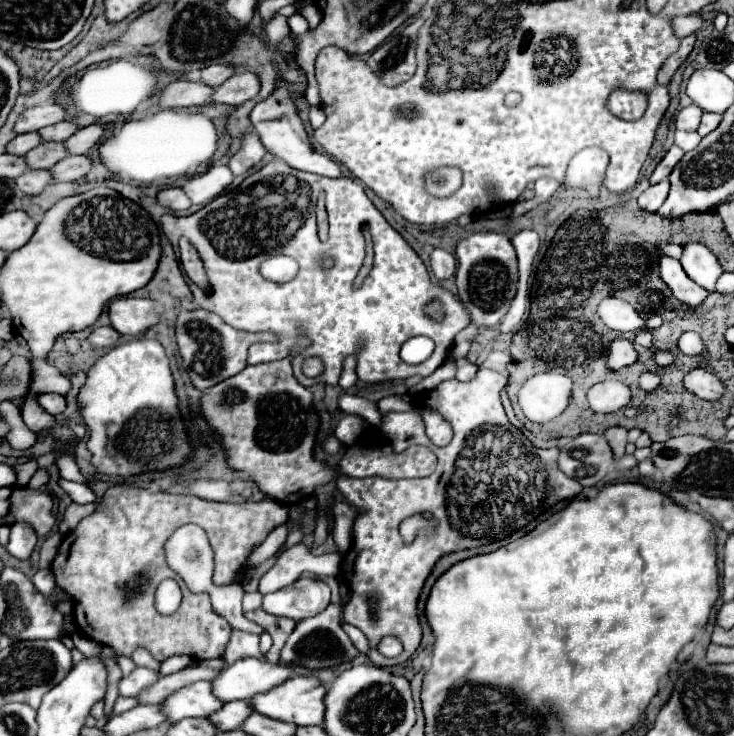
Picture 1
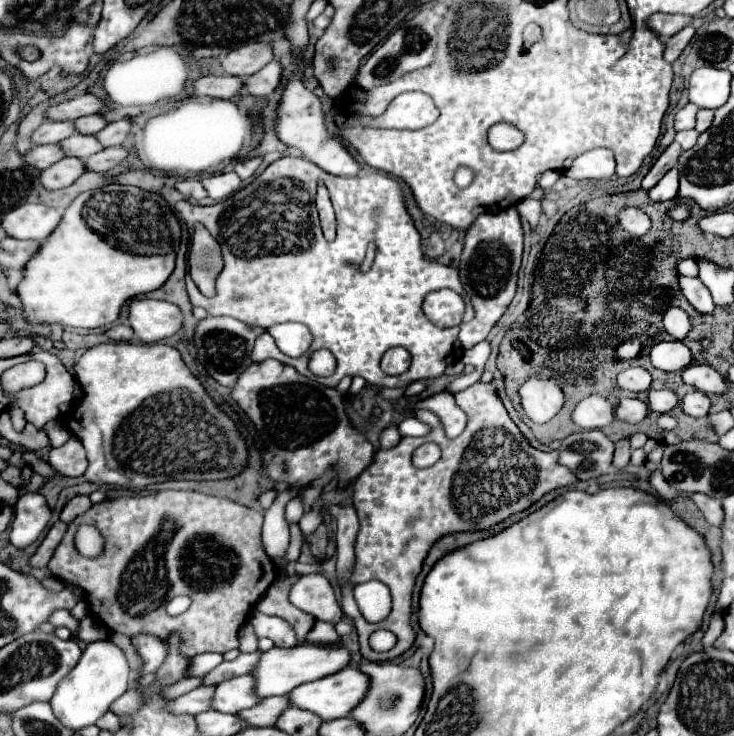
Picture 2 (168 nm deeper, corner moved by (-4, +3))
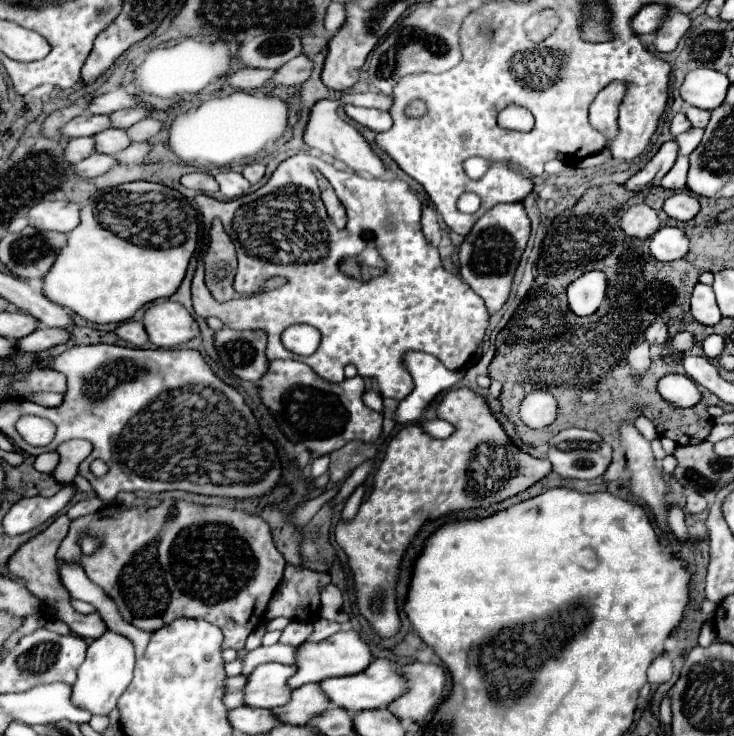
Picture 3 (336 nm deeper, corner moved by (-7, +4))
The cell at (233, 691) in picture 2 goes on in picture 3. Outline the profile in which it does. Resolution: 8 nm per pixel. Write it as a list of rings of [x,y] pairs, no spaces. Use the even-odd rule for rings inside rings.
[[[260,664],[244,686],[244,704],[252,708],[276,708],[288,702],[290,688],[286,686],[288,676],[296,672],[296,666],[284,664]]]

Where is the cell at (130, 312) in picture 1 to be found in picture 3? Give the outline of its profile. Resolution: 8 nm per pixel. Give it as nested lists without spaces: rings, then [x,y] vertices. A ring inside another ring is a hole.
[[[158,300],[150,304],[142,324],[150,342],[158,348],[178,346],[200,334],[198,324],[190,312],[182,304],[170,300]]]

